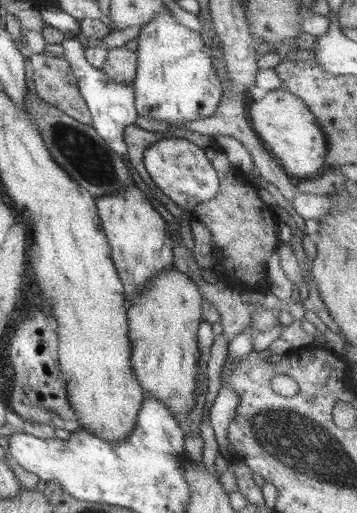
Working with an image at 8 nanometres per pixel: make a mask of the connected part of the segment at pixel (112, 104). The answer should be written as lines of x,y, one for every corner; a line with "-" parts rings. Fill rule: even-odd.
73,31
73,39
65,38
62,43
64,53
62,58
71,64
73,73
77,78
80,94
86,101
87,107
91,112
92,125
113,151
121,157
128,159
127,144
124,140
125,128
136,123
138,111
135,105
135,88
133,82
123,83
109,80
108,75
102,69
95,69
87,60
83,53
83,46
77,43
77,31

